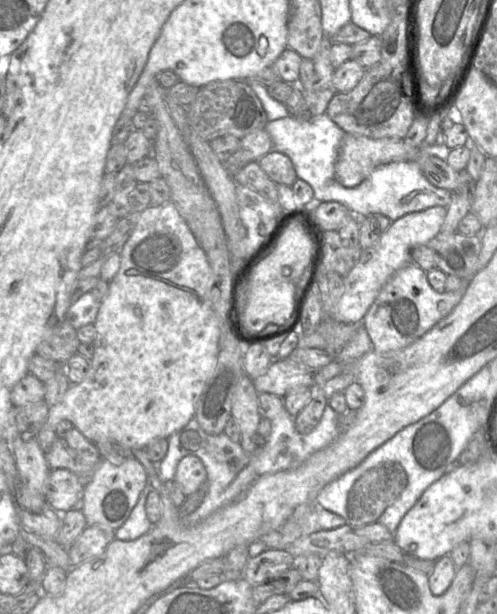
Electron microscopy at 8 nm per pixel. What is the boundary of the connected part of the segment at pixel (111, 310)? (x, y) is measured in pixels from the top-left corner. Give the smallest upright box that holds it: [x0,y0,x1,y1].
[46,201,220,449]

